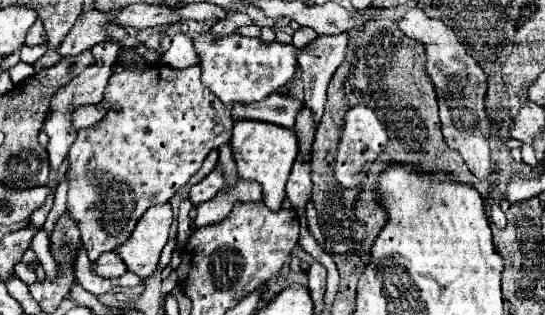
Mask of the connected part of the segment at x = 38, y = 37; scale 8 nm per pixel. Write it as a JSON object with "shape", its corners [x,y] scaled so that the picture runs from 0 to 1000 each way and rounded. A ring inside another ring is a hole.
{"shape":[[[64,67],[50,105],[50,124],[46,124],[46,143],[61,149],[61,143],[75,143],[83,137],[83,92],[75,79],[75,67]]]}

